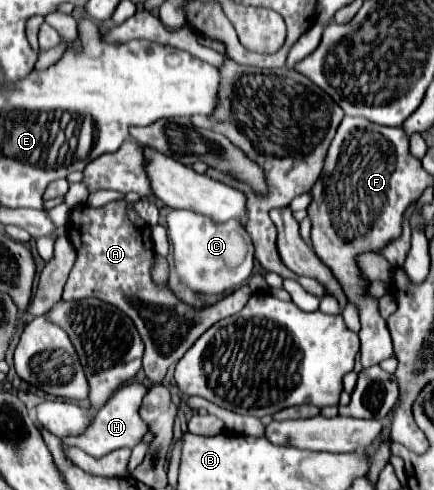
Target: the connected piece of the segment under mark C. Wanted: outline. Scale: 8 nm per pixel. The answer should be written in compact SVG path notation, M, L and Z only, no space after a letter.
M171 210L167 214L167 234L173 244L173 262L181 284L195 294L219 296L241 288L253 272L253 242L245 228L235 220L215 224L207 216L189 210Z

